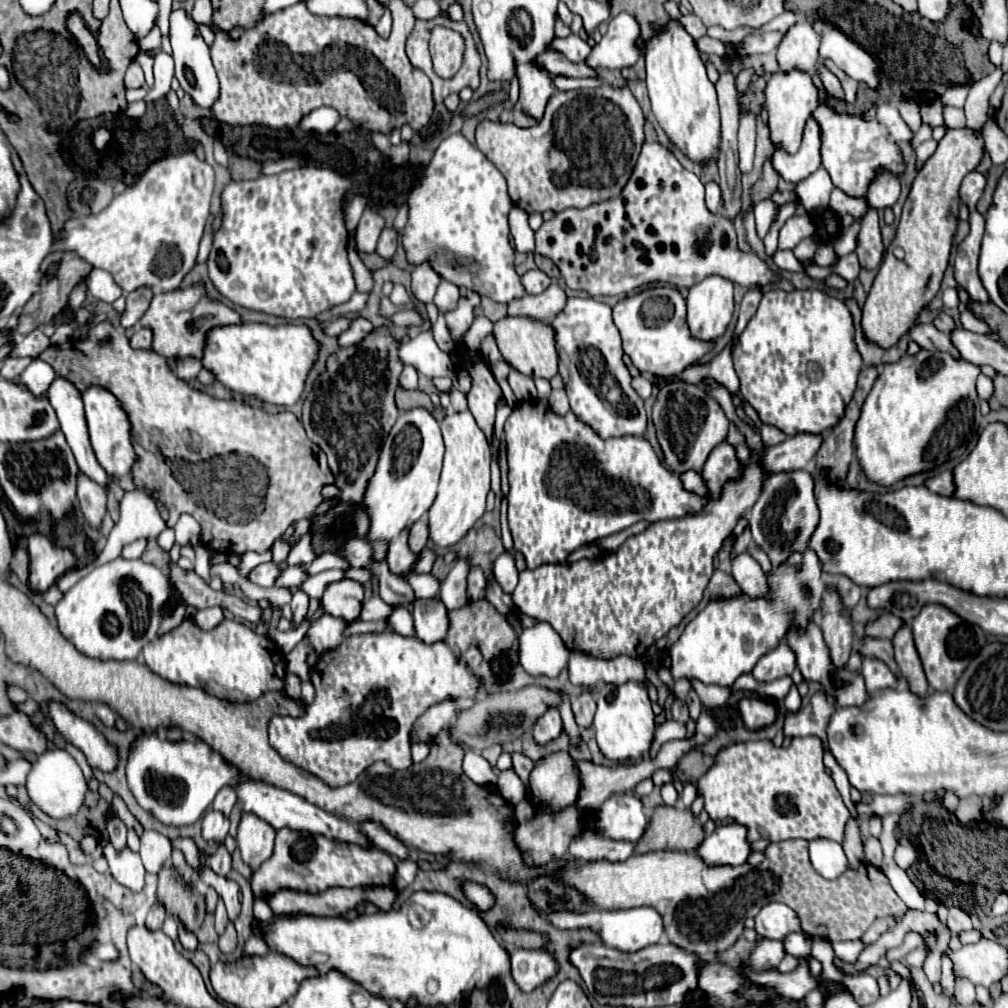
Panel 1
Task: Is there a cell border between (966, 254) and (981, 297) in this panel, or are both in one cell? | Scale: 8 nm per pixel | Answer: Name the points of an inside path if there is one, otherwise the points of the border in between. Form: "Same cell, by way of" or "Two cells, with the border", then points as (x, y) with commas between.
Same cell, by way of (973, 264), (977, 288)

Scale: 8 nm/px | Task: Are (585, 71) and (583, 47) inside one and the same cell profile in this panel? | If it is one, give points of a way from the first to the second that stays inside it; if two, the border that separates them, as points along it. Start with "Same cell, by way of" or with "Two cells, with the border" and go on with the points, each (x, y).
Two cells, with the border (547, 50), (557, 51), (558, 53), (561, 53), (564, 57), (566, 57), (568, 61), (573, 61), (574, 63), (584, 62)

